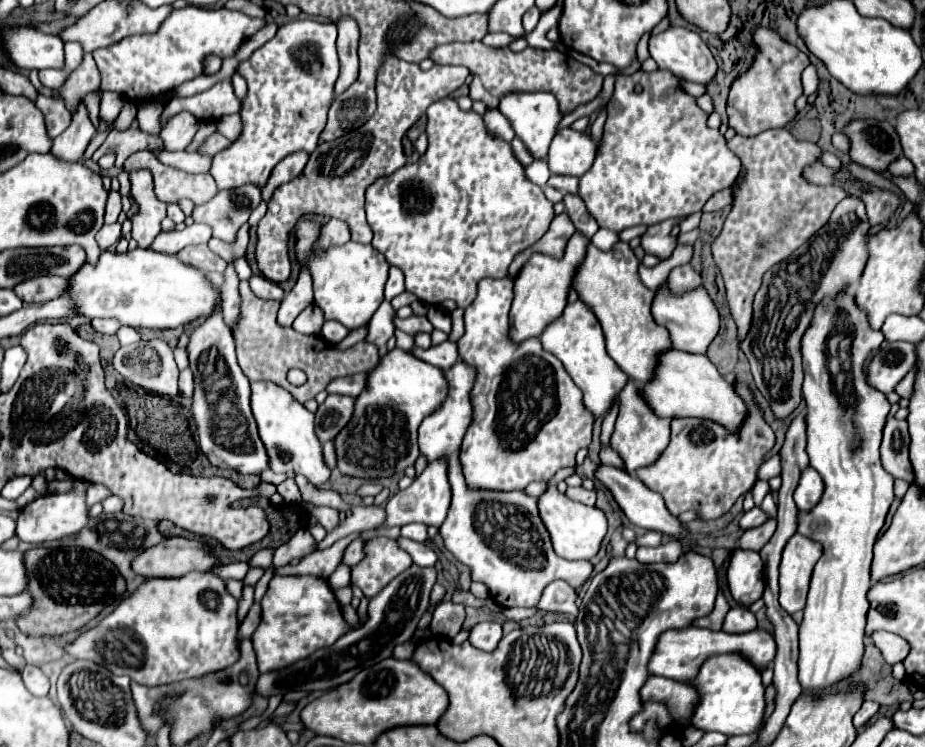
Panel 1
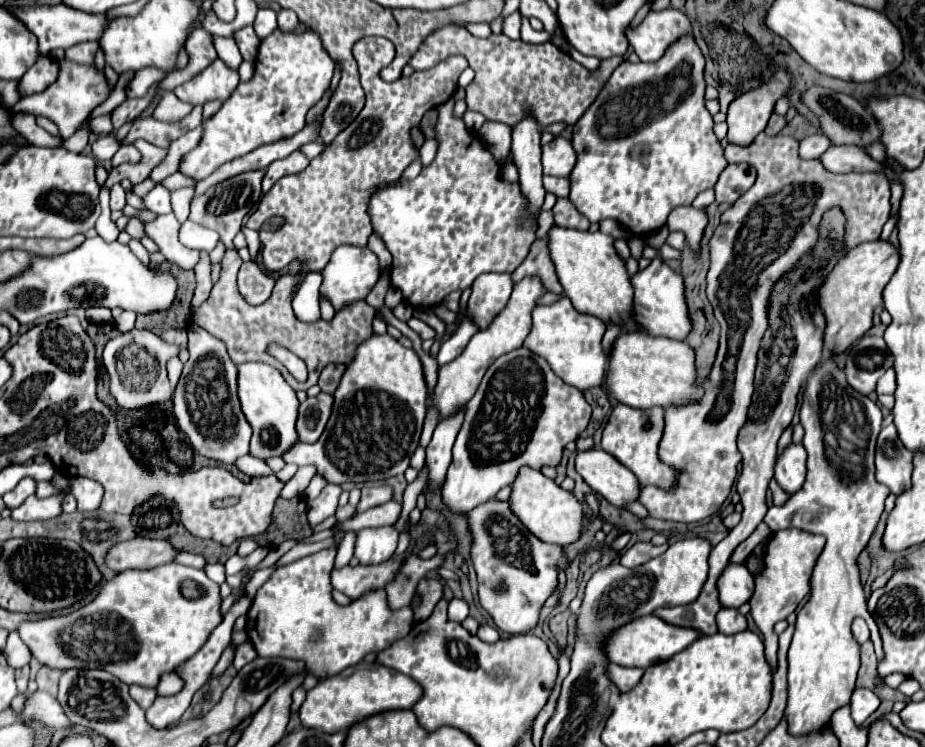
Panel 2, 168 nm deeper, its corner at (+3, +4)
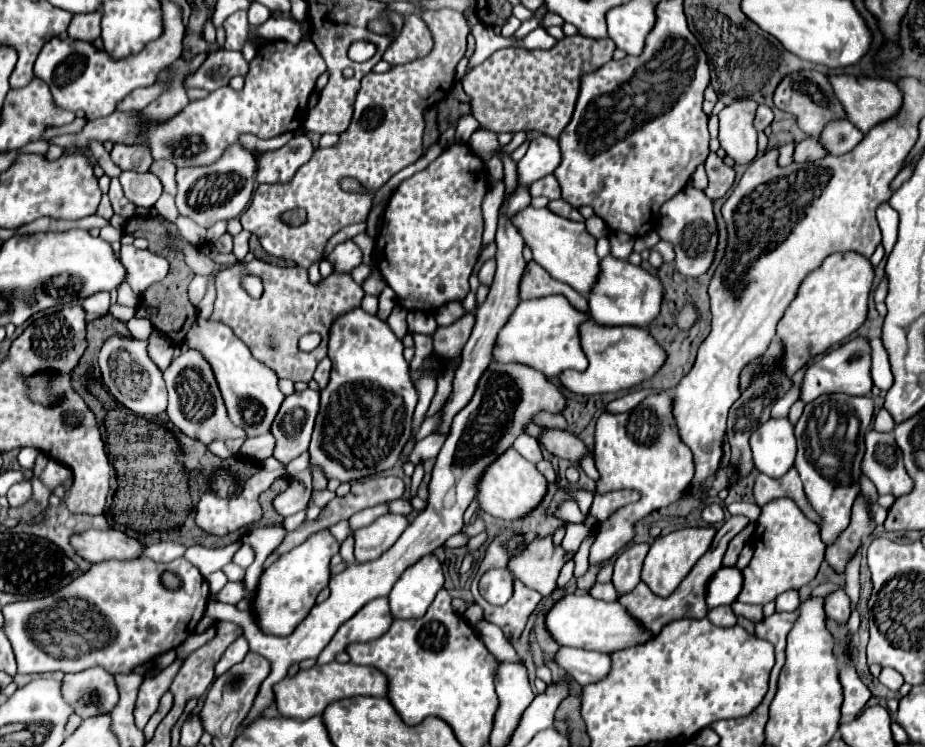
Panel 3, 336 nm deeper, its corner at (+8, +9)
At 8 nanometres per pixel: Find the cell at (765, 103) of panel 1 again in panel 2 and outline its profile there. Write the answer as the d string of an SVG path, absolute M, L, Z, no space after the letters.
M775 71L763 87L755 87L755 91L745 91L735 97L727 111L729 143L749 145L757 133L761 133L775 109L777 99L781 99L791 87L791 75L787 71Z

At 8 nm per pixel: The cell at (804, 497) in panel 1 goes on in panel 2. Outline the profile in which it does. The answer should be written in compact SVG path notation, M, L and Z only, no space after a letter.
M789 445L787 449L785 449L785 453L777 459L777 463L775 463L775 479L777 479L777 483L781 485L781 489L785 491L785 493L789 493L789 495L793 495L795 491L799 491L801 487L803 487L803 479L807 477L807 451L805 451L805 447L803 445Z

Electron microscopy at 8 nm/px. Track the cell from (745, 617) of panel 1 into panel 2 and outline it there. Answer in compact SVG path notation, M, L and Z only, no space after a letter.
M723 607L717 613L717 627L719 627L719 633L725 633L725 635L727 633L741 633L743 629L747 629L747 619L737 609Z

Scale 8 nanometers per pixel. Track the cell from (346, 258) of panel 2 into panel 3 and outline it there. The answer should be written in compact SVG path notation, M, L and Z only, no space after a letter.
M346 240L334 248L328 260L336 266L336 272L350 272L354 266L362 264L362 252L352 240Z

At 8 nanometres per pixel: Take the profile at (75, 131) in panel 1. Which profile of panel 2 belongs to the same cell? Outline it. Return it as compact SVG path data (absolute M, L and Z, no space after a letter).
M61 59L59 67L61 67L59 79L47 91L21 99L10 111L13 114L21 112L49 117L51 121L57 123L61 137L69 139L81 127L81 123L89 117L89 113L109 97L109 85L105 81L105 75L97 73L93 65L79 65L67 59Z

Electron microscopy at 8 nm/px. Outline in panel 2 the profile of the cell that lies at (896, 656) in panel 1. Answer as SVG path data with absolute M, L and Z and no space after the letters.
M855 619L853 621L853 625L851 625L851 631L853 631L853 637L857 639L857 643L865 643L869 637L871 637L871 633L869 633L869 627L867 627L867 623L863 621L863 619Z

